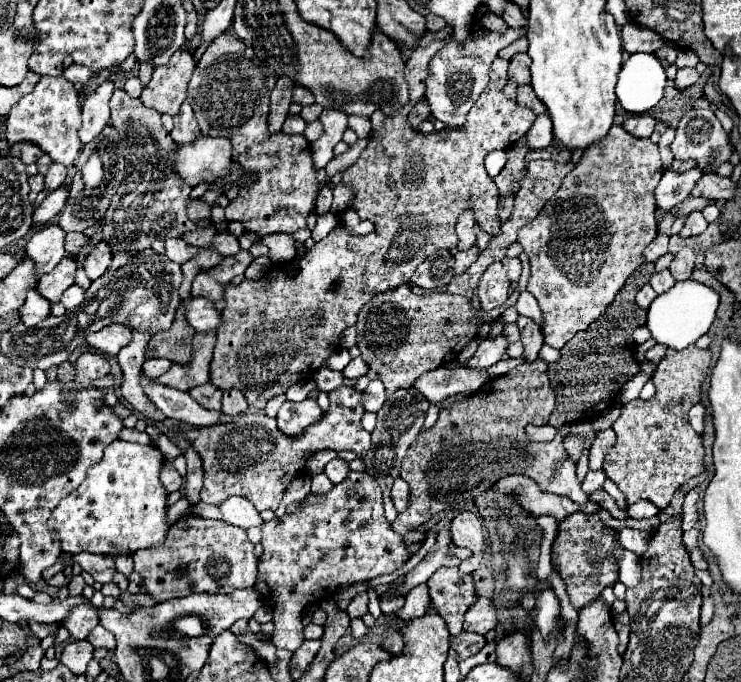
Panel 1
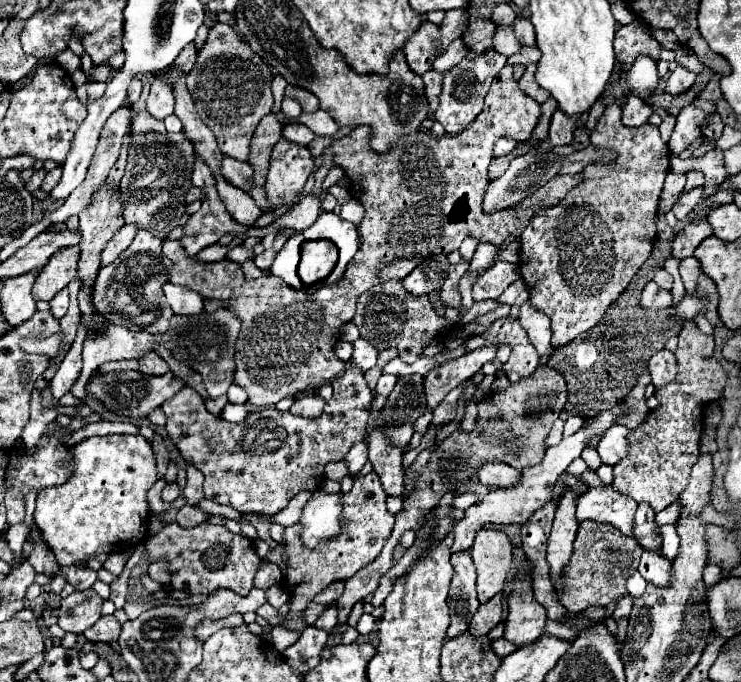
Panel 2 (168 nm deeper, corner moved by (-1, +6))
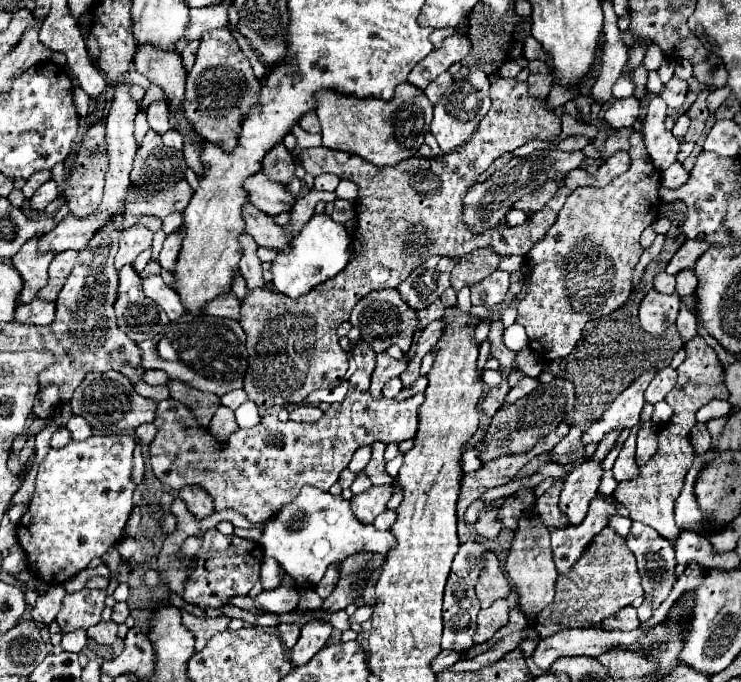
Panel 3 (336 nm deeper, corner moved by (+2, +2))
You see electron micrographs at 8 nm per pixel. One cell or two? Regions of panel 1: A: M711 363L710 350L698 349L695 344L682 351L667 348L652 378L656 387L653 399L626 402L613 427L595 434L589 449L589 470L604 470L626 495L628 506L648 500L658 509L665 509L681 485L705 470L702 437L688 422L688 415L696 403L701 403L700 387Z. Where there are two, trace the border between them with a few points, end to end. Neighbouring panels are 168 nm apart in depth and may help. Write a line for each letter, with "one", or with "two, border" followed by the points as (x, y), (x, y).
A: two, border (612, 428), (615, 437), (614, 444), (604, 457), (603, 469)

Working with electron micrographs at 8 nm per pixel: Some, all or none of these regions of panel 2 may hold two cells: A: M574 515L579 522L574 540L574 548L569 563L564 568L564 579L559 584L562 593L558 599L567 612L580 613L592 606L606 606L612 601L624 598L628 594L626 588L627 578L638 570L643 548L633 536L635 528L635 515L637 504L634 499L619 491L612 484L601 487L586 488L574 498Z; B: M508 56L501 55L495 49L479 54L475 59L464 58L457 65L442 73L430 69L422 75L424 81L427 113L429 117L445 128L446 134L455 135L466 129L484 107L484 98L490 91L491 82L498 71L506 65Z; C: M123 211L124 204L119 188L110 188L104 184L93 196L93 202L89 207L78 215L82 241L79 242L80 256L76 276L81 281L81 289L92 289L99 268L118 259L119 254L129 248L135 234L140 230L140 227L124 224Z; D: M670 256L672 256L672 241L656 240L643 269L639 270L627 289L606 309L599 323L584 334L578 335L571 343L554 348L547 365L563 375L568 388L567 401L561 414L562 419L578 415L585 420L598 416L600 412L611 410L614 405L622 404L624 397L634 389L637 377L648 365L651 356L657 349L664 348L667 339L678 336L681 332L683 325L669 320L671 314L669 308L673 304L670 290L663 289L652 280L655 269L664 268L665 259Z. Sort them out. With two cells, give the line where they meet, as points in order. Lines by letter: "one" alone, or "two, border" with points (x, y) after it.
A: two, border (579, 522), (589, 519), (597, 522), (612, 523), (623, 534), (631, 536)
B: two, border (442, 73), (441, 88), (437, 97), (438, 104), (433, 116)
C: two, border (124, 224), (104, 245), (99, 255), (99, 261), (102, 265)
D: two, border (651, 280), (643, 287), (639, 295), (639, 302), (646, 307), (666, 307), (668, 309)

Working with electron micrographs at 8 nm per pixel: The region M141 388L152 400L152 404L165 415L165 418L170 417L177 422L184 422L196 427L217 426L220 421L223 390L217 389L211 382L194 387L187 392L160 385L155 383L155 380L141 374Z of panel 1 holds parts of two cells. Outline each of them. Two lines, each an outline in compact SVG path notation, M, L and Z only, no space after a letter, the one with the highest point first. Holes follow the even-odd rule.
M141 374L141 388L165 418L170 417L177 422L196 427L217 426L220 421L221 411L204 409L187 391L160 385L143 374Z
M213 383L194 387L189 394L204 409L221 411L223 390L217 389Z

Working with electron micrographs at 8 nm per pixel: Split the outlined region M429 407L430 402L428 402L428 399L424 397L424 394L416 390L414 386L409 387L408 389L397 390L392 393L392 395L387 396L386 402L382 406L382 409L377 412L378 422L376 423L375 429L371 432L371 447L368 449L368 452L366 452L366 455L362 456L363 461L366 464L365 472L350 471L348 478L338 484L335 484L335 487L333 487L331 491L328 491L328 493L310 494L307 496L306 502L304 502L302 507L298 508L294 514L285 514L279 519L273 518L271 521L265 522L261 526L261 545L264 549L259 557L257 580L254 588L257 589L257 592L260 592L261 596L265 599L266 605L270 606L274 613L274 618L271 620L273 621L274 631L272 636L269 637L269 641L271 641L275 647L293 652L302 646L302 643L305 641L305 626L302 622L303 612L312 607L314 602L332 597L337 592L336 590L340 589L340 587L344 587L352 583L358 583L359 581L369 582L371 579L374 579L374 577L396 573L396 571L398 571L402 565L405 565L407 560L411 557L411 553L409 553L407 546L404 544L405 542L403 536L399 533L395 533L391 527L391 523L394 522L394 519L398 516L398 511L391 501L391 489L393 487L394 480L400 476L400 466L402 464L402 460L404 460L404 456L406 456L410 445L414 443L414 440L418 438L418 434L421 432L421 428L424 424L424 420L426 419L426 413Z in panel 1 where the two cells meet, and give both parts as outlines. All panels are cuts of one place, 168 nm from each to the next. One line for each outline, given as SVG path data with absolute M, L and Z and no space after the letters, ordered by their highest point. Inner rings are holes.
M414 386L397 390L392 395L387 396L382 409L377 412L378 422L371 432L371 447L366 455L362 456L366 464L365 473L374 477L377 485L382 488L385 517L388 518L390 523L394 522L394 519L398 516L398 511L391 501L391 489L394 480L400 476L402 460L404 460L410 445L418 438L429 407L430 402L428 402L428 399Z
M350 471L348 478L335 484L328 493L307 496L306 502L294 514L285 514L263 523L261 545L264 549L259 557L254 588L274 613L271 620L274 631L269 641L282 650L296 651L305 641L303 612L314 602L332 597L340 587L396 573L411 557L404 543L403 536L392 530L390 521L385 517L382 488L374 477L365 472Z

